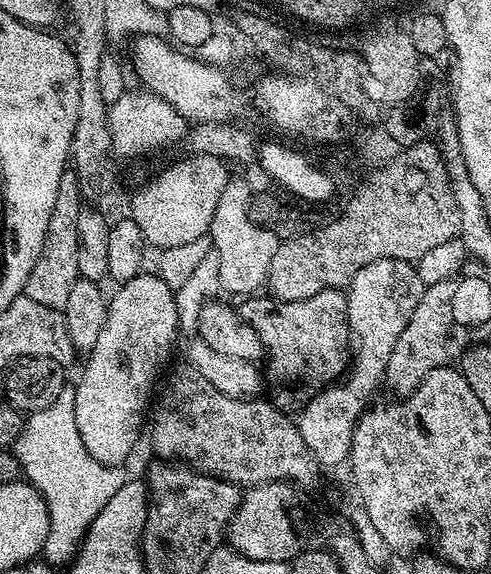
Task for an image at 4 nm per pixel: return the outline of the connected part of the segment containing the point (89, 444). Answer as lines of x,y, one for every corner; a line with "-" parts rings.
158,273
138,274
116,290
107,304
105,328
86,355
87,367
75,386
75,419
81,444
93,460
106,466
123,466
134,452
139,429
145,426
143,413
148,413
156,389
159,365
170,356
175,334
180,333
176,291

